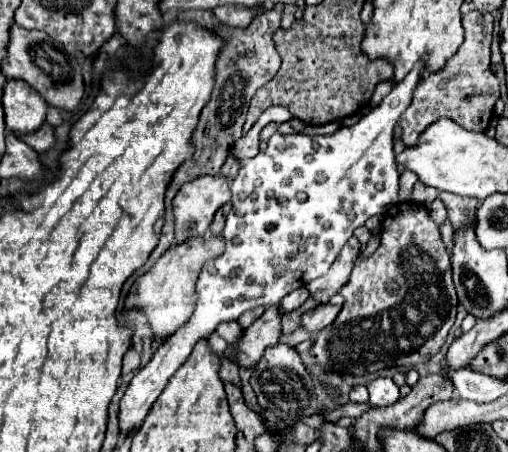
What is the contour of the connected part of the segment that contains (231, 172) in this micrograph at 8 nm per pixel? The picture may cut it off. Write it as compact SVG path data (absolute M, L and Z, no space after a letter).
M230 156L226 162L224 162L224 166L222 166L222 170L220 170L220 174L224 176L224 178L228 178L228 180L232 180L236 174L238 174L238 170L240 170L240 164L238 164L238 160L234 158L234 156Z

